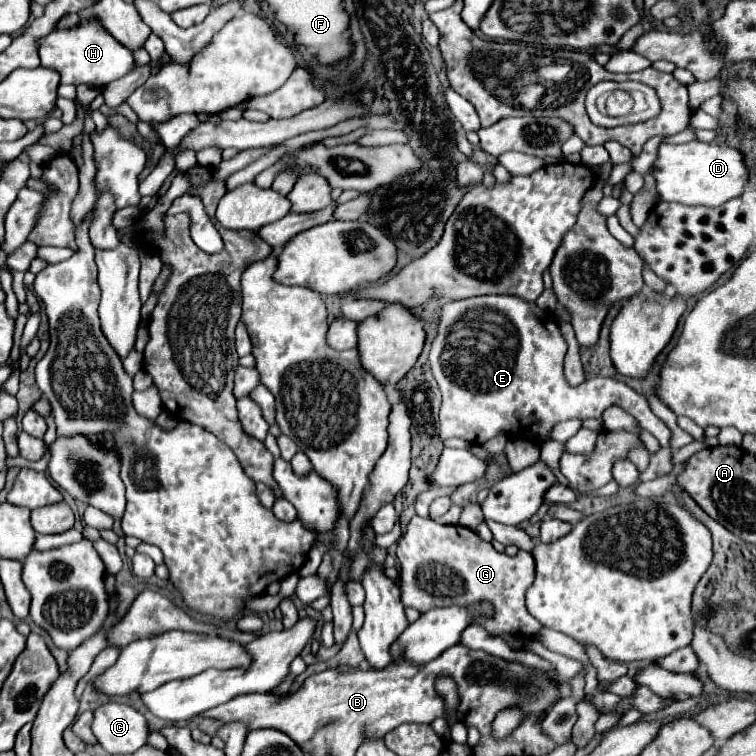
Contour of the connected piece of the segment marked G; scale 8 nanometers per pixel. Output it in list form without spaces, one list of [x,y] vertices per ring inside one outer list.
[[[414,516],[410,524],[406,526],[404,536],[398,540],[396,556],[400,562],[400,590],[402,590],[402,602],[404,606],[412,606],[418,612],[428,612],[436,606],[464,606],[474,600],[490,600],[496,608],[494,618],[480,618],[478,624],[482,624],[490,634],[498,636],[500,632],[510,632],[518,636],[534,636],[542,624],[534,620],[534,616],[528,614],[526,604],[524,604],[524,594],[528,586],[534,582],[534,558],[530,552],[520,550],[516,556],[500,554],[492,548],[490,542],[484,542],[474,530],[466,526],[442,526],[436,524],[434,520]]]

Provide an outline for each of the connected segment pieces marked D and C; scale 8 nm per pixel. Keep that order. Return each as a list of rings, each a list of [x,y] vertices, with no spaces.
[[[698,140],[686,144],[660,144],[652,174],[656,176],[656,188],[664,202],[702,204],[712,208],[742,196],[750,180],[748,166],[740,150],[726,144],[704,144]]]
[[[108,702],[94,710],[92,732],[110,754],[130,754],[146,744],[148,722],[128,704]]]

